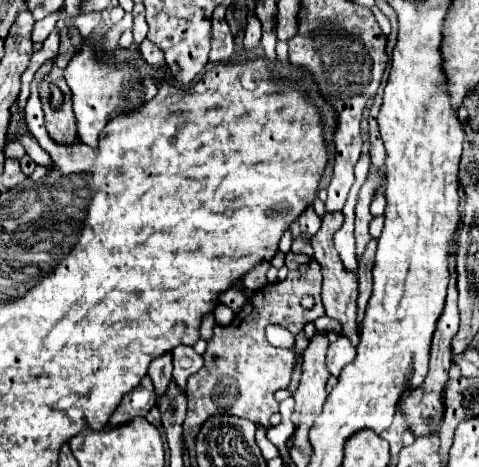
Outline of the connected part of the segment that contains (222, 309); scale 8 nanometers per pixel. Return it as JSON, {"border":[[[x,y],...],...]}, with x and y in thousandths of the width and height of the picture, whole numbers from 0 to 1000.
{"border":[[[459,649],[447,662],[447,679],[451,679],[451,692],[480,692],[489,683],[489,666],[476,653]]]}

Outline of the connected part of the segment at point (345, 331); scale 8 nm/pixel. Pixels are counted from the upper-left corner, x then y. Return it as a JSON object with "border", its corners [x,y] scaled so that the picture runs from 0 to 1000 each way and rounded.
{"border":[[[697,452],[697,456],[676,456],[672,460],[672,486],[664,490],[664,499],[651,507],[651,529],[656,529],[656,555],[672,567],[672,585],[676,585],[676,606],[672,606],[672,649],[681,657],[681,675],[710,687],[714,692],[714,717],[722,726],[731,726],[731,734],[743,743],[752,734],[747,722],[747,692],[743,692],[743,640],[747,640],[747,585],[727,580],[714,559],[706,555],[706,542],[693,525],[693,503],[714,486],[718,478],[718,456],[714,452]]]}

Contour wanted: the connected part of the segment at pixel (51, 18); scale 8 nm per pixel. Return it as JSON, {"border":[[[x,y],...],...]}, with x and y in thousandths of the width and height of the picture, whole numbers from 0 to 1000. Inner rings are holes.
{"border":[[[109,28],[109,32],[100,32],[100,36],[92,36],[88,45],[75,45],[75,54],[71,54],[71,66],[67,66],[67,88],[75,92],[75,88],[92,88],[100,75],[104,75],[104,66],[117,58],[117,45],[125,41],[125,28]]]}

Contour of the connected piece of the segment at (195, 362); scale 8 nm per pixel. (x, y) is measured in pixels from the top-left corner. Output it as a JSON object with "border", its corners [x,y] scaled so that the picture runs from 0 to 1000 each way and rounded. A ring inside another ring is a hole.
{"border":[[[372,739],[363,752],[359,752],[359,764],[363,764],[363,812],[367,820],[388,820],[388,812],[405,799],[418,794],[422,786],[422,760],[413,760],[405,752],[405,743],[392,743],[392,739]]]}

